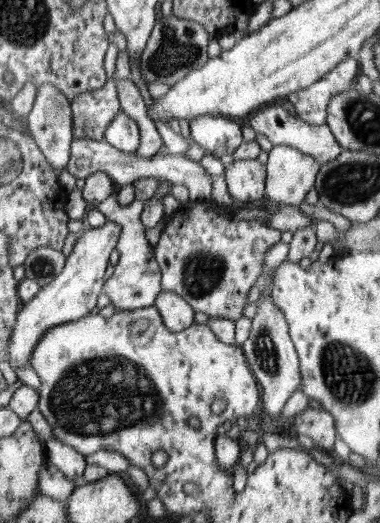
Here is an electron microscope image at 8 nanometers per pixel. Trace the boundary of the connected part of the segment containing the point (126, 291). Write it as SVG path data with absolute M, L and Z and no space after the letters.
M115 194L105 199L97 206L97 210L107 218L109 222L115 222L120 226L120 239L115 249L119 252L119 260L115 270L104 282L102 292L109 296L110 303L117 310L135 310L154 306L157 295L162 291L162 274L158 263L153 256L154 248L145 237L145 226L140 220L140 212L145 207L145 201L133 200L126 207L121 207Z

